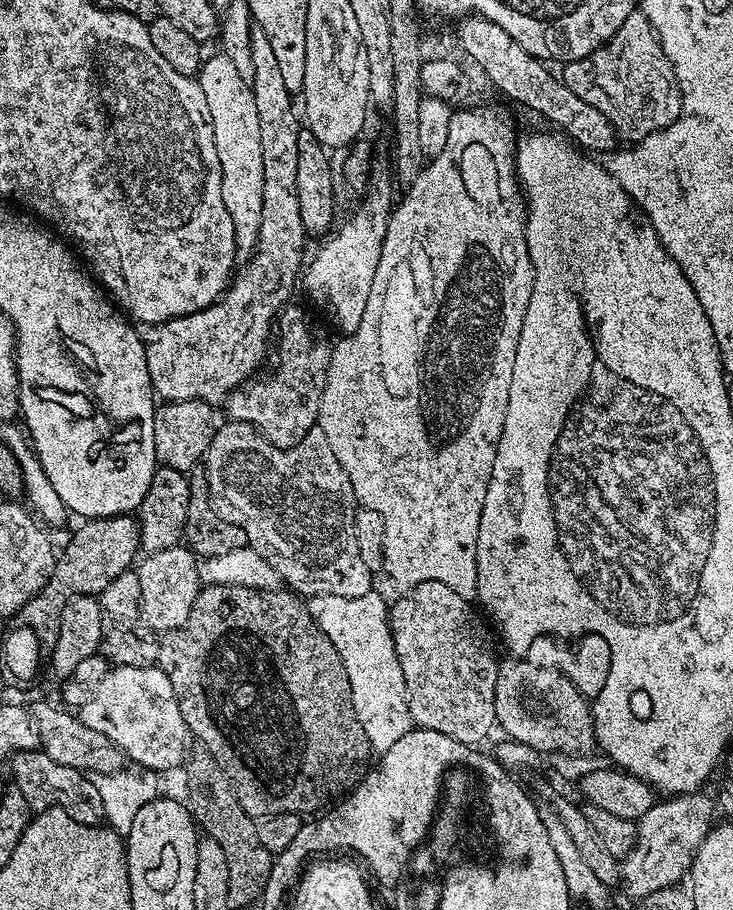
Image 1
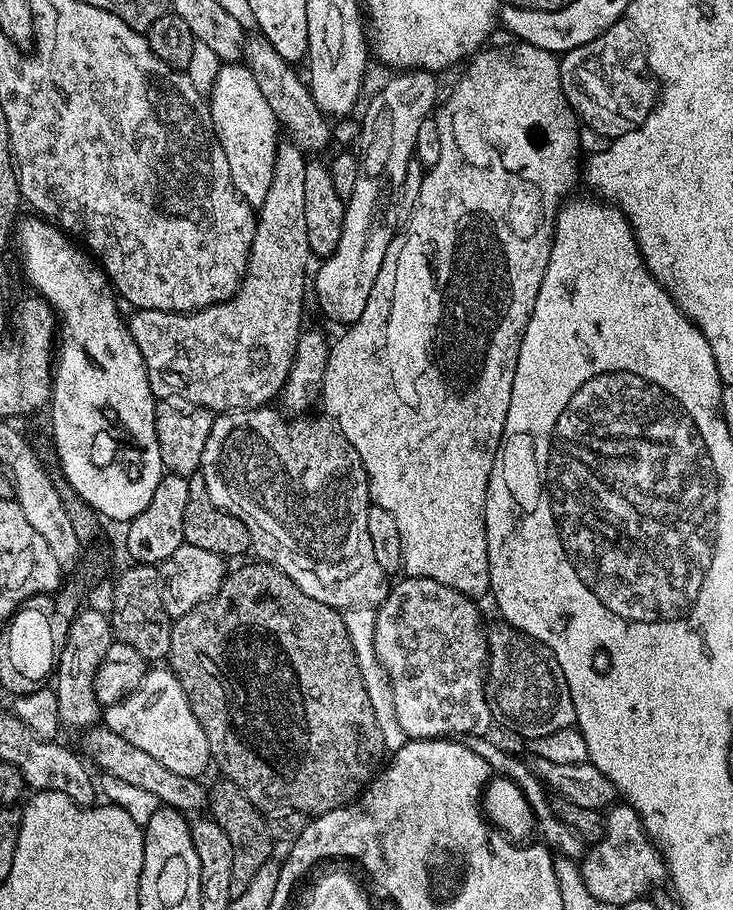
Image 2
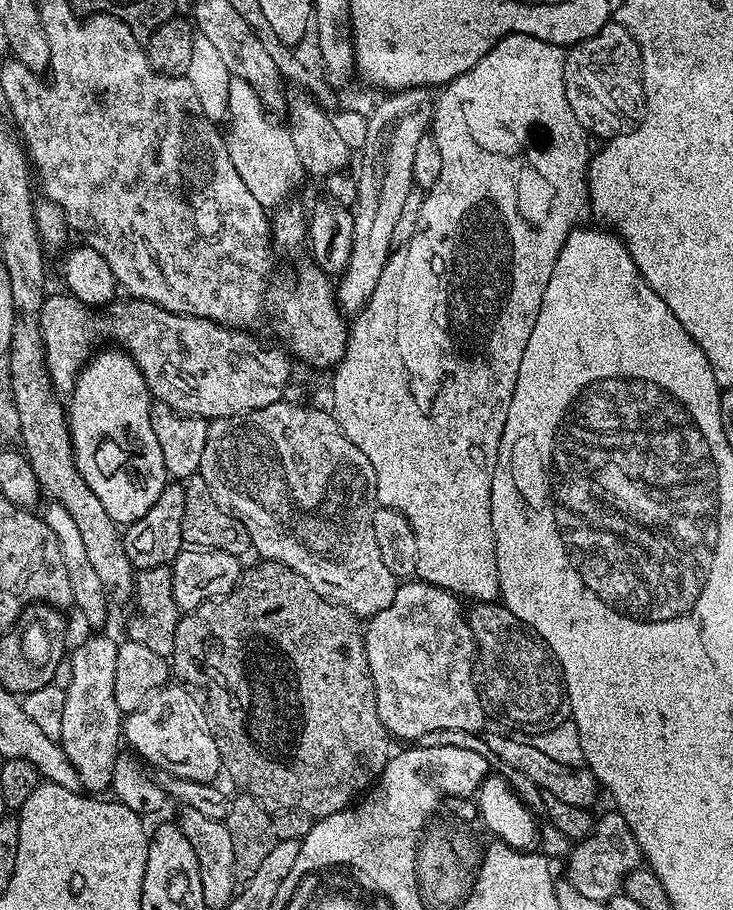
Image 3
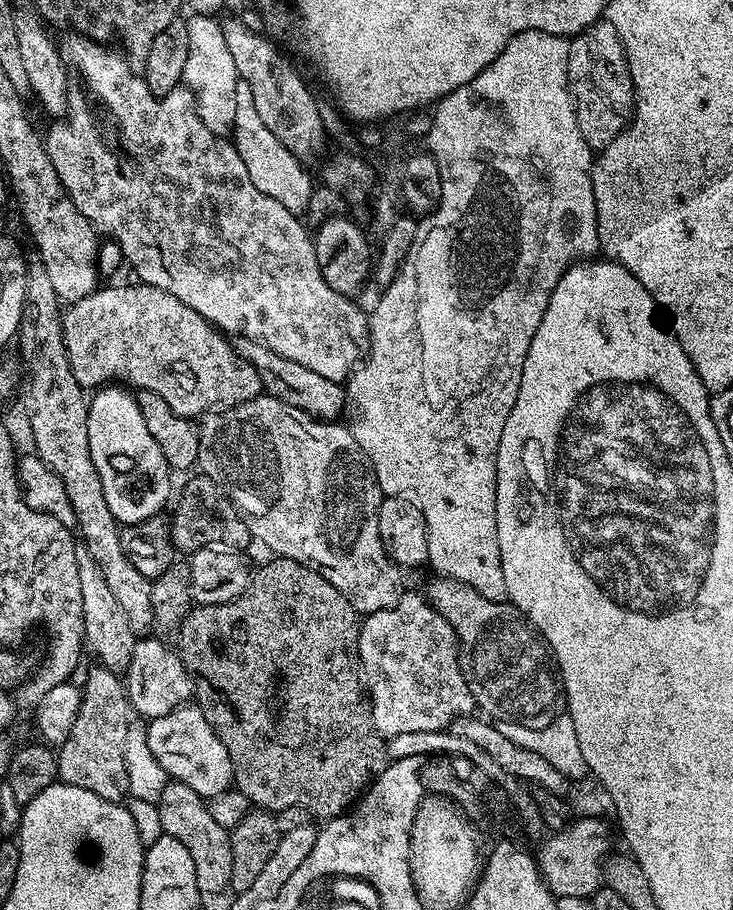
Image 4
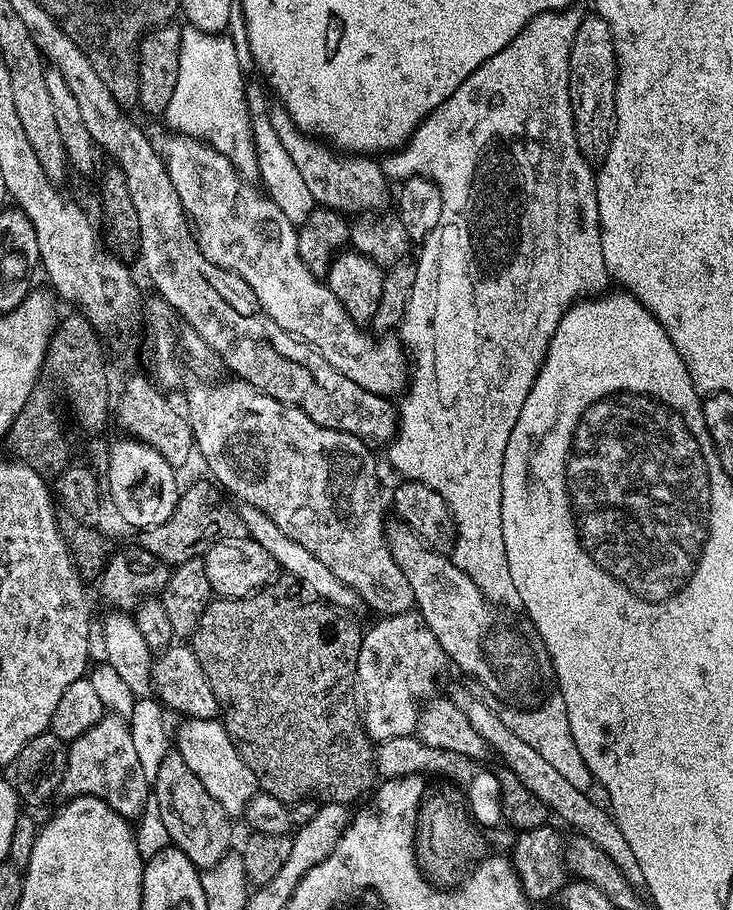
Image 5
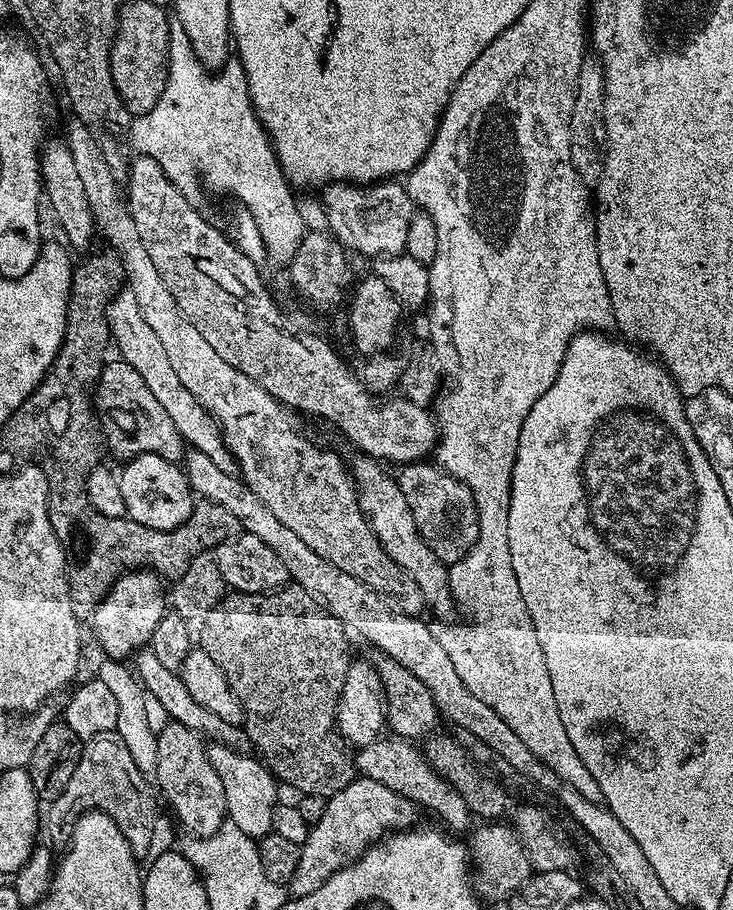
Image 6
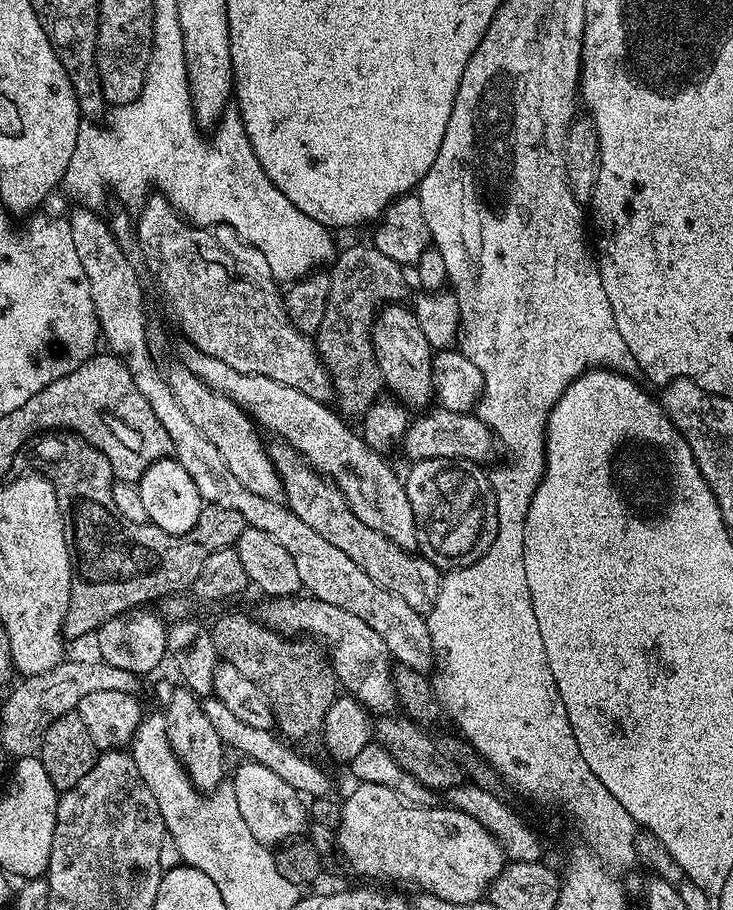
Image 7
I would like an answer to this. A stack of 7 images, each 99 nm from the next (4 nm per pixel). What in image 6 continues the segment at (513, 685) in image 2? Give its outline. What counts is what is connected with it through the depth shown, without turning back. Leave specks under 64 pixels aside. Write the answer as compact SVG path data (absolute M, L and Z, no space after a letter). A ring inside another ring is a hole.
M363 454L357 457L356 461L351 461L350 471L360 493L360 509L364 511L372 533L378 538L382 550L390 554L392 561L402 566L402 570L406 570L406 574L410 574L414 582L418 582L418 590L422 590L424 603L430 612L432 608L434 615L444 616L440 618L451 617L448 615L454 612L454 601L448 585L448 568L434 554L434 550L426 546L414 522L414 514L410 514L410 506L406 502L406 494L402 494L399 479L393 473L391 476L387 472L389 469L381 461Z

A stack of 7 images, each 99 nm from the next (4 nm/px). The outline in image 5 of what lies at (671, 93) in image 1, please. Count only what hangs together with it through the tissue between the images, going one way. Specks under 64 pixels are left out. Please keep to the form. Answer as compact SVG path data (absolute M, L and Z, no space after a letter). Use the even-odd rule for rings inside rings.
M585 15L578 26L578 34L574 34L574 46L570 46L570 102L578 150L582 158L586 158L586 162L593 166L603 164L610 150L616 118L616 74L616 47L614 38L610 34L610 26L600 16Z

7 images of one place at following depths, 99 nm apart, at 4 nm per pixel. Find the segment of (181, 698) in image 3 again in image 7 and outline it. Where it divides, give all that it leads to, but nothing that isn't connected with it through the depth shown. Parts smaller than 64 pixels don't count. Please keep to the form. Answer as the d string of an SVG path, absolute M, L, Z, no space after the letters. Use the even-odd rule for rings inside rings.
M240 762L236 773L232 777L230 776L230 783L234 790L234 798L238 800L238 814L242 818L242 822L246 822L250 834L254 834L254 838L258 838L260 844L279 846L299 837L305 831L309 814L301 793L296 792L294 786L290 786L290 782L282 782L282 778L278 778L278 774L274 774L274 770L266 770L266 766L261 764Z

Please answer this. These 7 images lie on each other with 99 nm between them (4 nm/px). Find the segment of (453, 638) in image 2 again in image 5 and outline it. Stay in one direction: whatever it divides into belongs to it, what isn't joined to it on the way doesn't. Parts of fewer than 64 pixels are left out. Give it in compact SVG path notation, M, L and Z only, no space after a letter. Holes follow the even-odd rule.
M413 610L384 616L360 638L356 686L362 697L362 723L373 742L410 736L416 729L422 702L437 695L436 683L450 668L448 655L438 646L438 638Z

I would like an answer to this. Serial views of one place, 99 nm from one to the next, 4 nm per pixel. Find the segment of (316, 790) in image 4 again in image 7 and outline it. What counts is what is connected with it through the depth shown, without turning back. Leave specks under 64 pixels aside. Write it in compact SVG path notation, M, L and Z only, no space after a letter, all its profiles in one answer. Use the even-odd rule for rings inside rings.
M252 614L220 616L210 624L210 631L217 657L258 686L260 695L272 709L281 737L289 741L304 740L323 729L326 714L338 695L338 681L319 643L308 638L281 636Z

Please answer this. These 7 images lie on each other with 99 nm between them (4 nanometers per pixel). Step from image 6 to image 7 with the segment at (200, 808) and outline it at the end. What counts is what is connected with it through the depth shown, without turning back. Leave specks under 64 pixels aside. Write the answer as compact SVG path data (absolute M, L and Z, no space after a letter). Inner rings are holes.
M183 686L177 688L177 692L169 698L168 708L166 707L164 712L166 738L170 742L172 753L187 772L188 779L201 793L207 794L225 779L226 749L215 733L214 726L210 726L210 722L205 718L203 707L198 703L197 697Z

